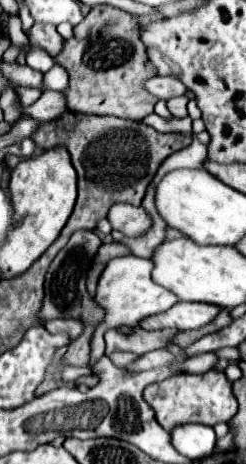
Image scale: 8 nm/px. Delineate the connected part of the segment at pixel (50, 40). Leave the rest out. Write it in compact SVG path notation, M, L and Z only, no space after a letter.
M39 23L33 25L29 39L31 39L31 43L39 43L49 55L59 55L59 51L63 51L63 43L65 43L65 39L57 33L57 29L53 25L39 25Z

